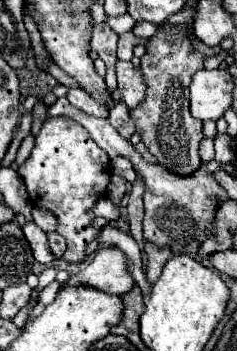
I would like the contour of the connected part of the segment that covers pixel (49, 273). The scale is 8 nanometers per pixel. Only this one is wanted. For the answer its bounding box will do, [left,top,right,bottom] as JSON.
[29,267,57,313]

